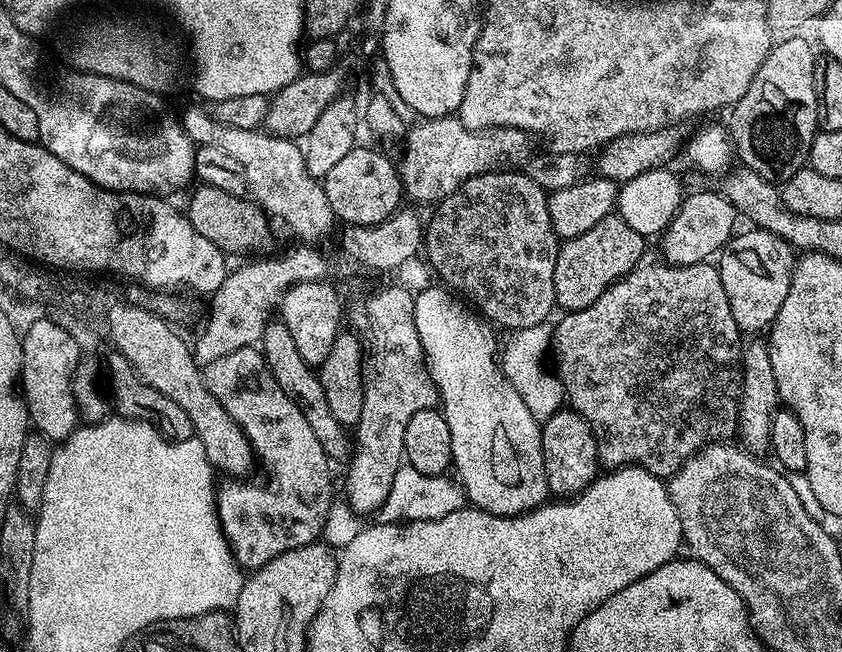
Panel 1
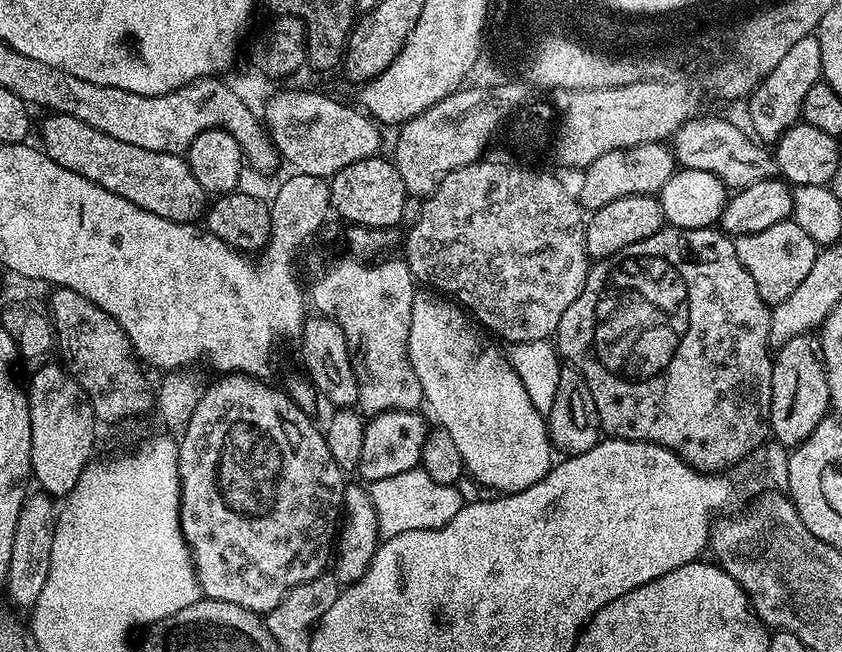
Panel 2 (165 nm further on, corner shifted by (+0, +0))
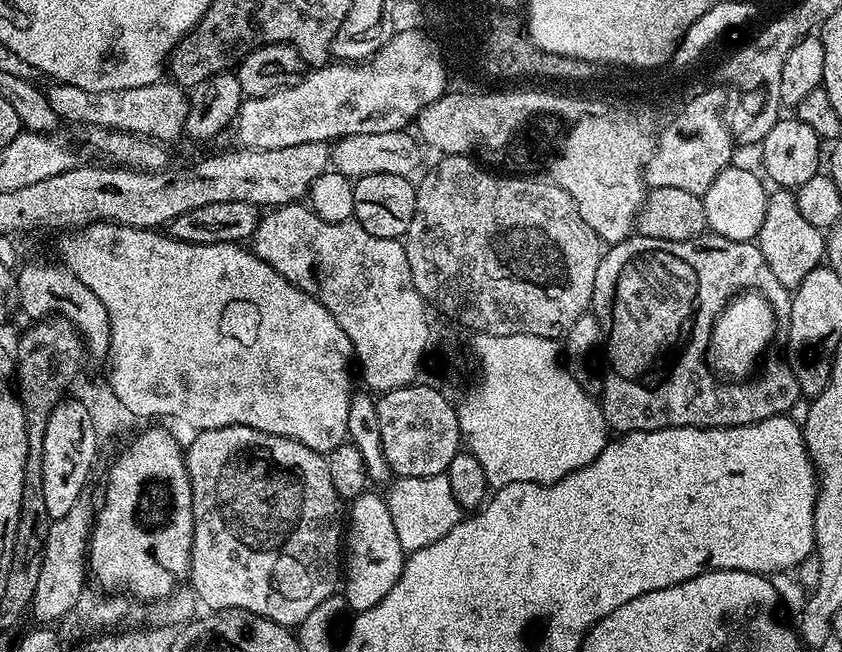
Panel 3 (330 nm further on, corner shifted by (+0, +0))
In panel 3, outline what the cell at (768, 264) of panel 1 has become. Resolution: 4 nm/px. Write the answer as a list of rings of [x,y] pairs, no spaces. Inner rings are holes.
[[[776,190],[776,193],[769,195],[758,243],[762,258],[766,258],[766,266],[770,266],[770,274],[774,274],[774,278],[778,278],[784,288],[796,289],[810,270],[821,267],[825,259],[825,241],[825,233],[802,218],[802,214],[796,209],[795,195],[791,191]]]

